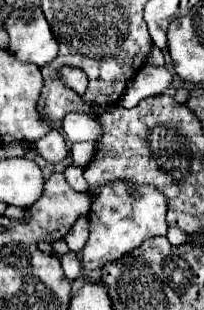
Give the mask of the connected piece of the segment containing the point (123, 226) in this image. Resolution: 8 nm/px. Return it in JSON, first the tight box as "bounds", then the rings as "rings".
{"bounds":[81,182,165,270],"rings":[[[117,182],[113,188],[105,186],[91,204],[89,212],[89,240],[81,252],[81,262],[87,270],[103,268],[107,262],[113,262],[137,248],[141,242],[153,236],[165,236],[165,196],[153,188],[145,186],[145,192],[129,190],[123,182]]]}

